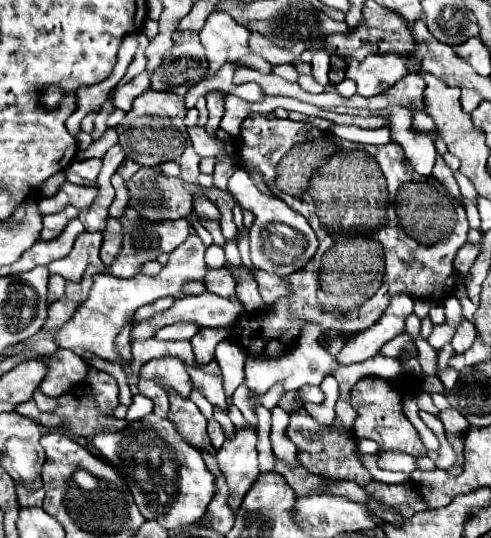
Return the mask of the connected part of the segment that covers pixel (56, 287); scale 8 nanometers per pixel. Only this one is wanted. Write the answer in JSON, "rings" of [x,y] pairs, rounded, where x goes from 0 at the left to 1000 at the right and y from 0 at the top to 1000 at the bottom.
{"rings":[[[102,511],[102,522],[98,522],[98,559],[118,559],[122,552],[130,552],[130,530],[134,522],[118,511]]]}

